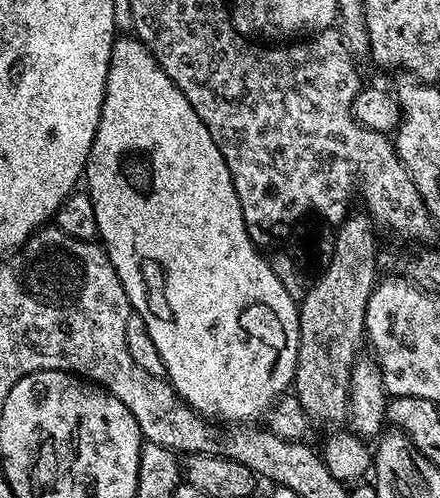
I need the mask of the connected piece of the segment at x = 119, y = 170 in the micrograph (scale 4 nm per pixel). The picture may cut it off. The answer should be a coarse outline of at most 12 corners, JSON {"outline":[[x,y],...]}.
{"outline":[[137,36],[84,185],[171,387],[254,423],[296,302]]}

